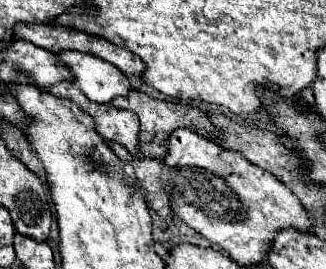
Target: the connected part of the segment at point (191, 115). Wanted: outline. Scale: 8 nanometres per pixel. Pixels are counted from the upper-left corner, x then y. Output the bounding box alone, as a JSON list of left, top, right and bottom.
[111,91,213,159]

